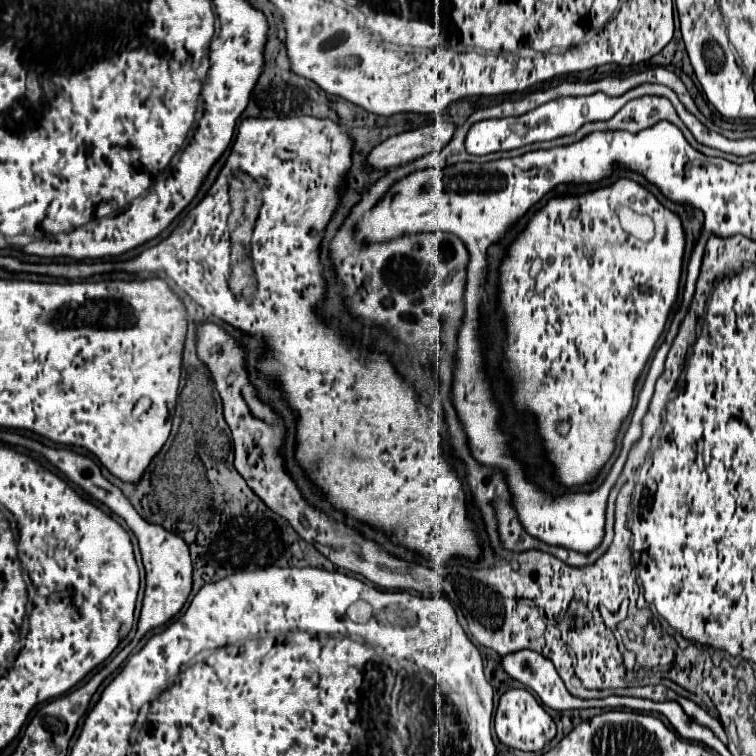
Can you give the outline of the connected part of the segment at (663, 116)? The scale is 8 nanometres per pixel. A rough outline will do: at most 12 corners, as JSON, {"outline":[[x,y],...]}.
{"outline":[[659,96],[627,102],[609,122],[585,124],[573,144],[591,132],[637,134],[667,120],[687,138],[671,102]]}

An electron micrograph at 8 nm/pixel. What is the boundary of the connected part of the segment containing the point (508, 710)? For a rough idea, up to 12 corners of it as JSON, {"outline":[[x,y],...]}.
{"outline":[[529,690],[505,692],[495,732],[509,748],[539,752],[557,726]]}

